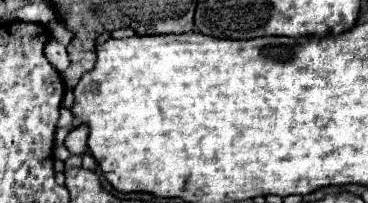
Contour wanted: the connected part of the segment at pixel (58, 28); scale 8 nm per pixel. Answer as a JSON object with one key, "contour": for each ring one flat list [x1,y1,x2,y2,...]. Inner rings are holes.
{"contour":[[52,19,52,21,48,23,48,27,52,29,52,37,54,37,58,43,62,43,62,45,68,45,68,43,70,43,72,33,64,27,64,23,60,23,58,19]]}

